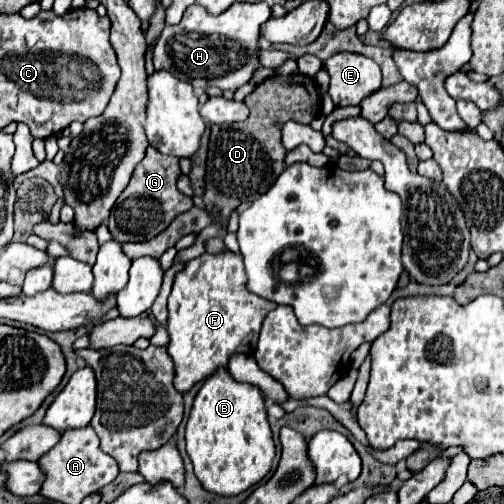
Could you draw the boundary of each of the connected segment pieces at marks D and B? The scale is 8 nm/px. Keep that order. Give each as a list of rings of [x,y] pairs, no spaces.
[[[294,73],[292,77],[272,75],[260,83],[244,99],[244,103],[250,107],[250,117],[246,121],[232,125],[212,125],[206,159],[206,189],[202,201],[212,211],[214,221],[228,221],[234,207],[238,207],[242,201],[258,199],[270,189],[270,179],[274,183],[284,171],[286,149],[280,141],[282,125],[290,119],[300,123],[312,121],[320,109],[320,93],[316,81],[302,73]]]
[[[216,369],[200,387],[186,423],[186,451],[204,489],[238,495],[258,483],[272,465],[274,441],[260,387],[238,383],[228,369]]]

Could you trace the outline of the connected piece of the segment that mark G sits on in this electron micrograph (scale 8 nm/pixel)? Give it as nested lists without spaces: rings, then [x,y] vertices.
[[[148,147],[146,157],[136,165],[128,187],[118,197],[116,207],[112,207],[112,215],[108,217],[108,229],[112,237],[120,243],[152,239],[154,235],[164,231],[176,215],[188,211],[188,207],[192,207],[194,203],[190,197],[182,195],[176,189],[178,175],[180,167],[174,155],[160,155],[160,151]]]

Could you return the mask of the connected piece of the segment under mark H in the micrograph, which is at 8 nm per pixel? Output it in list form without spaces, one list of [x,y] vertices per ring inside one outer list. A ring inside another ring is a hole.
[[[236,1],[220,15],[206,13],[200,5],[190,5],[178,25],[166,25],[154,45],[154,69],[166,69],[174,77],[192,83],[194,89],[210,85],[238,89],[248,83],[258,67],[260,25],[272,17],[268,3]]]

